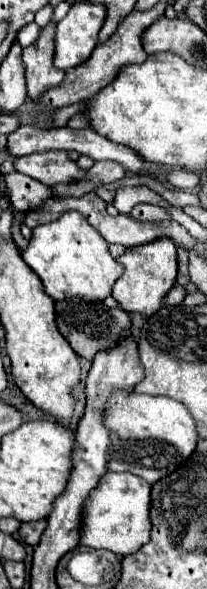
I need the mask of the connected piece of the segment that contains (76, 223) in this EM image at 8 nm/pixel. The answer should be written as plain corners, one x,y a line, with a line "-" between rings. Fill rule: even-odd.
78,211
66,213
46,225
38,225
32,231
28,247
22,251
22,259
42,279
44,291
54,301
66,297
102,301
112,293
112,285
124,271
124,267
112,259
102,235
98,235
98,231
94,231
94,227
90,227
86,217

